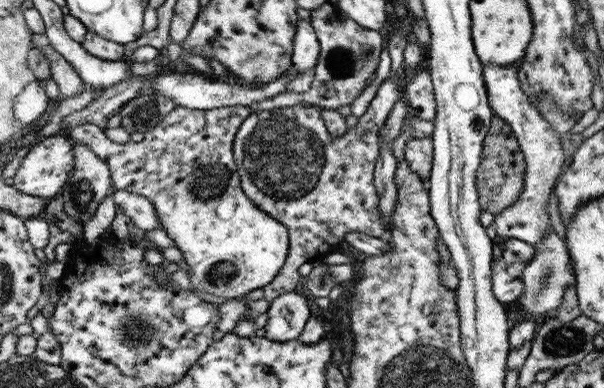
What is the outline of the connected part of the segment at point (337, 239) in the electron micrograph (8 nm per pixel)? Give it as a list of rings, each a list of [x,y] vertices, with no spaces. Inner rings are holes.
[[[399,18],[399,28],[391,32],[385,39],[385,46],[390,58],[388,76],[382,80],[366,111],[358,117],[357,124],[347,129],[341,136],[331,136],[322,121],[319,108],[313,105],[293,105],[285,108],[252,112],[240,126],[234,140],[234,157],[238,161],[242,175],[243,191],[251,201],[263,209],[267,215],[275,218],[285,229],[291,228],[291,256],[287,256],[287,264],[283,264],[283,272],[275,275],[275,284],[267,283],[264,287],[267,302],[277,299],[279,295],[291,292],[300,280],[297,269],[303,263],[309,263],[329,253],[337,252],[343,235],[361,232],[373,237],[382,235],[381,220],[377,214],[377,196],[373,185],[375,161],[379,154],[378,130],[386,119],[389,110],[397,98],[397,79],[395,72],[399,70],[405,45],[410,39],[410,24],[405,18]]]

